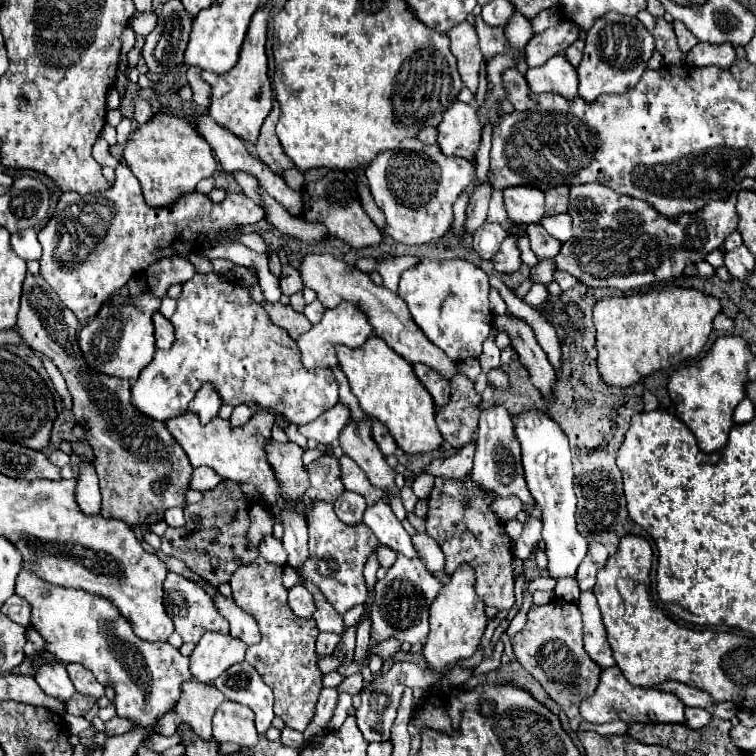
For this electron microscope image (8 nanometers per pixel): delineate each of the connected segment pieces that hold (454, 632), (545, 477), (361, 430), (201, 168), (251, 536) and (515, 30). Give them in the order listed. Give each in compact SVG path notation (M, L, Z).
M460 566L430 604L430 634L422 650L428 668L438 674L446 674L452 664L470 658L480 644L486 622L488 618L484 614L484 604L474 592L474 572L470 566Z
M532 408L512 414L514 436L522 448L524 480L542 510L542 538L548 554L548 574L552 578L576 578L578 566L586 556L588 542L576 530L576 494L574 494L574 472L568 436L562 426L548 416L544 410Z
M366 416L364 420L356 422L350 420L350 424L340 432L340 446L342 450L366 472L368 480L376 488L388 488L388 496L400 496L400 490L394 484L394 470L388 466L384 454L380 448L376 448L376 442L370 434L372 422Z
M158 112L152 116L152 120L144 126L140 126L136 132L132 132L126 148L124 148L124 162L134 172L134 176L142 184L142 194L148 206L152 208L166 208L176 204L184 194L190 194L196 190L196 184L216 172L216 160L212 154L210 144L192 128L192 124L178 116L168 116L168 112Z
M256 502L252 508L250 508L250 528L248 528L248 534L246 534L246 540L254 546L260 544L260 540L266 536L266 534L272 534L272 518L268 516L268 512L264 510L264 506L260 502Z
M514 14L512 20L506 26L506 36L512 48L526 48L528 40L532 38L532 30L530 30L530 20L524 18L522 14Z

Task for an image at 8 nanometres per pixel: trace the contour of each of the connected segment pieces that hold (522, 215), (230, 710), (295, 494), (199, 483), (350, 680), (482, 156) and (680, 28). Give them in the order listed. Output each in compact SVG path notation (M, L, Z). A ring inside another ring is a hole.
M512 186L504 190L506 210L516 224L538 224L544 218L544 192L534 186Z
M224 700L216 708L212 726L214 726L214 738L218 742L234 742L244 748L252 748L258 742L254 716L248 706Z
M272 440L266 452L270 464L274 466L276 478L280 480L280 494L288 504L294 504L304 494L304 488L308 488L308 476L302 464L304 450L294 442L280 444Z
M200 466L200 468L194 468L194 472L192 472L190 488L192 488L192 490L200 490L200 492L204 492L204 490L214 488L220 480L222 480L222 478L216 476L216 472L212 472L212 468L208 468L208 466Z
M354 674L354 676L348 676L342 680L342 684L336 686L338 692L350 692L350 694L356 694L362 690L362 674Z
M489 125L485 126L479 149L476 153L476 175L478 177L477 186L482 184L490 165L490 151L492 146L492 129Z
M674 22L674 32L676 32L676 38L678 38L678 46L680 46L680 50L682 50L684 54L690 52L690 50L698 44L698 38L692 36L692 32L690 32L684 24Z

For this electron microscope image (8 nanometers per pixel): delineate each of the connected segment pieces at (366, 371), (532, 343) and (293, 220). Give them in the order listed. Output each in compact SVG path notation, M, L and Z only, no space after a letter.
M370 336L364 346L348 348L344 344L336 346L340 368L344 370L352 394L358 398L362 410L380 420L390 434L396 438L396 444L406 454L432 452L442 444L440 430L436 426L436 410L428 390L416 380L412 364L398 356L380 336Z
M500 314L494 318L494 328L500 332L508 332L512 340L512 348L518 352L524 366L530 370L534 386L542 392L542 396L550 402L552 400L552 376L554 368L546 358L546 352L540 348L538 340L534 338L532 328L512 314Z
M260 190L264 198L264 208L266 208L266 218L282 232L288 236L296 236L308 244L314 244L326 236L322 224L310 224L298 216L290 216L280 204L276 204L264 190Z

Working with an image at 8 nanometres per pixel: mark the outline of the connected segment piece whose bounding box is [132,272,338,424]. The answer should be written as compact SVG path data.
M214 272L196 274L192 280L182 284L178 308L170 322L176 334L172 348L168 352L156 350L154 360L140 372L136 384L132 386L134 406L154 420L182 416L188 408L188 402L206 382L212 384L222 402L232 408L254 402L260 408L268 408L276 414L290 418L292 424L308 424L338 402L338 384L332 372L328 368L306 370L304 364L300 364L300 352L296 342L288 336L284 328L276 326L270 320L266 308L250 296L250 290L246 286L238 282L226 282Z

